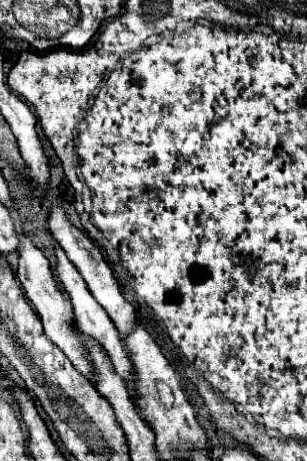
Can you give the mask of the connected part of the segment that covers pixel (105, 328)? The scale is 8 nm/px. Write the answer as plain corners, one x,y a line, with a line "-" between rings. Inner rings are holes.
55,243
55,257
57,257
55,273
57,273
59,283
63,285
63,289
67,291
67,295
69,295
69,299
71,299
71,305
73,305
73,311
75,311
75,323
77,323
77,327
79,327
85,335
89,335
89,337
93,337
95,341
101,343
101,347
105,349
105,353
109,355
109,359
111,359
111,363
113,363
113,367
115,367
115,371
117,371
125,381
129,381
129,377
133,375
133,369
131,369
131,365
129,365
129,359
125,357
125,351
123,351
123,345
121,345
121,337
119,337
115,325
113,325
113,321
109,319
109,315
105,313
105,309
95,301
95,297
89,293
89,287
85,285
81,273
77,273
75,265
65,257
65,251
63,251
61,245
57,245
57,243

